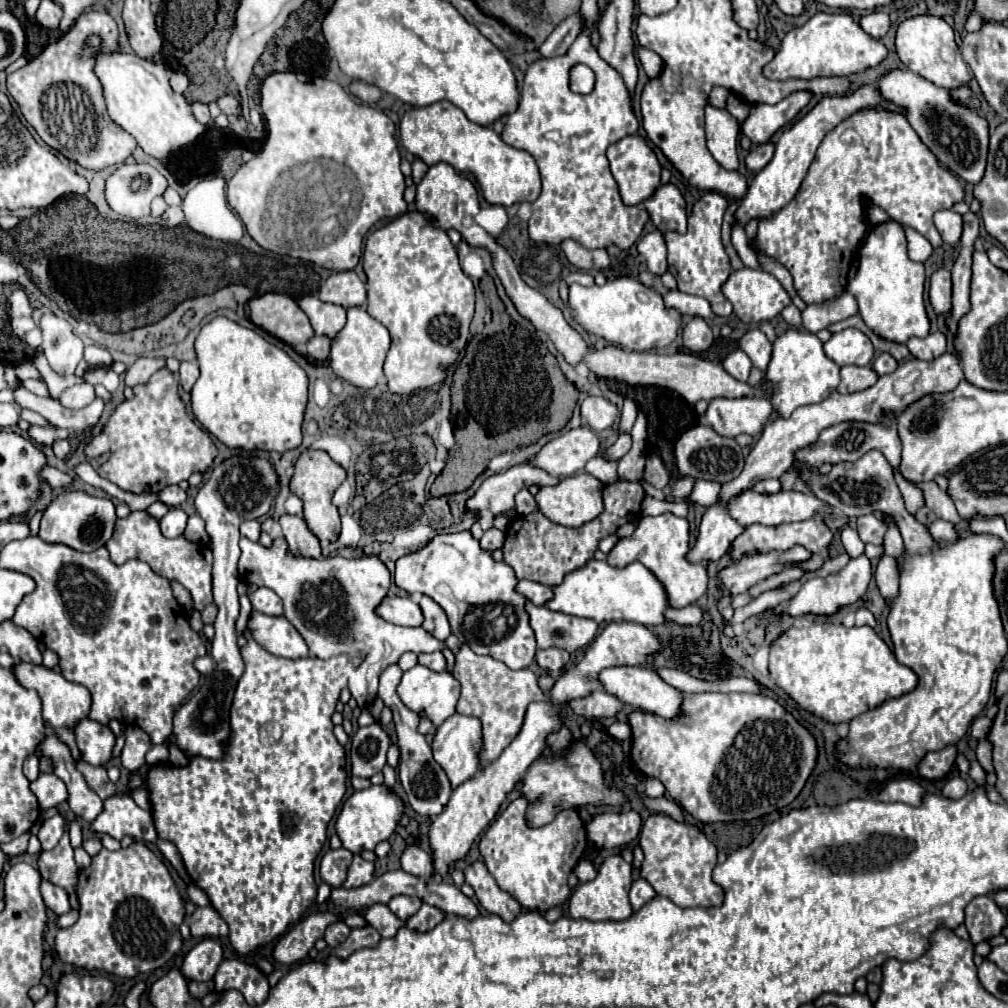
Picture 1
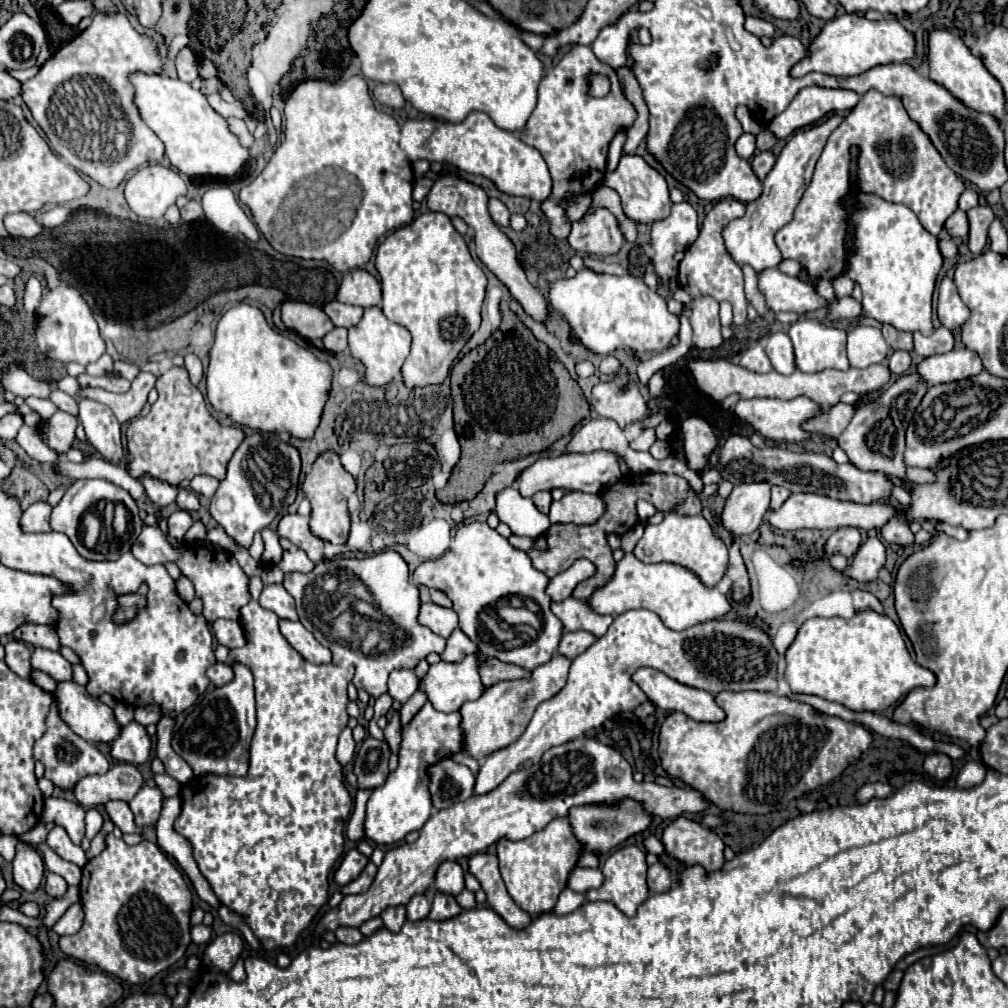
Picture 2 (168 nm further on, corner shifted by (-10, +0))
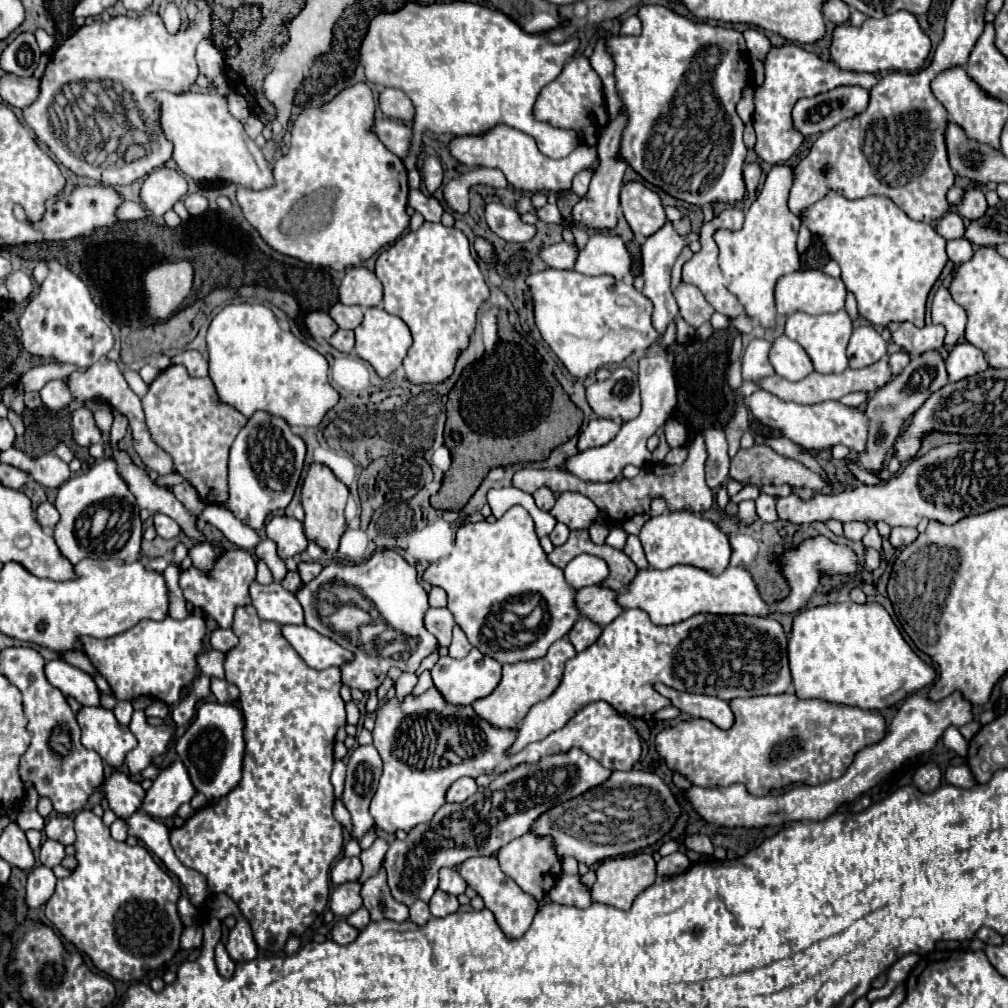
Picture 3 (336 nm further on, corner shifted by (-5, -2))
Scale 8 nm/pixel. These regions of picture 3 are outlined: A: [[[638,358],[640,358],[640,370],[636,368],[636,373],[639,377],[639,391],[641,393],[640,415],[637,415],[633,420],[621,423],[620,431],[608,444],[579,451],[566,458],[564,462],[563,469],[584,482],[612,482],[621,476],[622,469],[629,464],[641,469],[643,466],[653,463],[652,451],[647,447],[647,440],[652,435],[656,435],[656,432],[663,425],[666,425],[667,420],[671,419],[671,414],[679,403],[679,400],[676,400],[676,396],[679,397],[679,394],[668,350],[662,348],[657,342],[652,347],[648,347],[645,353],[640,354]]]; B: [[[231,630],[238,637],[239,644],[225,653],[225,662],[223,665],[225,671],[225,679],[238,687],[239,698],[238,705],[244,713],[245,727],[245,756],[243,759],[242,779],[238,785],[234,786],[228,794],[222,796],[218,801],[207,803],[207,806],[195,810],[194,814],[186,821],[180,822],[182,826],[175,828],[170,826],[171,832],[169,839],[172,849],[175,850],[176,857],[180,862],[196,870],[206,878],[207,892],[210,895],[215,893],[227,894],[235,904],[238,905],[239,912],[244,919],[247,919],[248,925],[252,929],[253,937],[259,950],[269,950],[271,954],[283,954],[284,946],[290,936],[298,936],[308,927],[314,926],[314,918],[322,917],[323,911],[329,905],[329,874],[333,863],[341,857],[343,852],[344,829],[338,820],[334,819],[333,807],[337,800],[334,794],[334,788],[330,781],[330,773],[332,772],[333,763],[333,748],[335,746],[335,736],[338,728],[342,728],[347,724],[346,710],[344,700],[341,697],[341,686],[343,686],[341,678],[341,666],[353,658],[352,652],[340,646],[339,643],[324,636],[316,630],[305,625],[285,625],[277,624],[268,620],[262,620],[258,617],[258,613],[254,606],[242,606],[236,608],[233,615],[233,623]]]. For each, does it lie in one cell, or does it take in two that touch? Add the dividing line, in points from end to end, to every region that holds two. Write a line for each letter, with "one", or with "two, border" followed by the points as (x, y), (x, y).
A: one
B: two, border (281, 626), (283, 637), (311, 667), (340, 667)

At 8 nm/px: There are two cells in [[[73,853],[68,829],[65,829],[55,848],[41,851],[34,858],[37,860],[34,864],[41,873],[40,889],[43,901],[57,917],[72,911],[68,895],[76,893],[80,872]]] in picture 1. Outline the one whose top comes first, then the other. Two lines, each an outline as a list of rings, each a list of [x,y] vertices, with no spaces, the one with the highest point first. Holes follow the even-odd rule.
[[[68,829],[52,850],[41,851],[35,856],[34,864],[41,873],[42,880],[63,888],[67,895],[76,893],[79,880],[79,868],[73,858]]]
[[[42,880],[40,889],[46,907],[49,908],[49,910],[52,910],[57,917],[72,911],[69,897],[63,888],[55,886],[55,884],[50,884],[49,882],[46,882],[46,880]]]

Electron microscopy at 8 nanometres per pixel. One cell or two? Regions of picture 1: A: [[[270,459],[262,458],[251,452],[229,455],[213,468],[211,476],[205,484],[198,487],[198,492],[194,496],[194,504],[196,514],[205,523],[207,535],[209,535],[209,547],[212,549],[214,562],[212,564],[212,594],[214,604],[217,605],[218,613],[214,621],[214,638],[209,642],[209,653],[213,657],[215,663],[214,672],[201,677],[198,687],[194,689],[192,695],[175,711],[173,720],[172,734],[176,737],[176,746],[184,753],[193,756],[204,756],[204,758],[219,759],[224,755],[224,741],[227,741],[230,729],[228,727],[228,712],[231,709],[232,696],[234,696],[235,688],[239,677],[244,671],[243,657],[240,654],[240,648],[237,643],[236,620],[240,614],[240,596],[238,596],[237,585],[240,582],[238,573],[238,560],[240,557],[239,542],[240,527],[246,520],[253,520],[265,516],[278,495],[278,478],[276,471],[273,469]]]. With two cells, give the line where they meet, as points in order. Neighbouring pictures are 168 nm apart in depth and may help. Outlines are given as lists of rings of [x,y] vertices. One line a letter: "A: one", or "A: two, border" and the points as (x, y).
A: one

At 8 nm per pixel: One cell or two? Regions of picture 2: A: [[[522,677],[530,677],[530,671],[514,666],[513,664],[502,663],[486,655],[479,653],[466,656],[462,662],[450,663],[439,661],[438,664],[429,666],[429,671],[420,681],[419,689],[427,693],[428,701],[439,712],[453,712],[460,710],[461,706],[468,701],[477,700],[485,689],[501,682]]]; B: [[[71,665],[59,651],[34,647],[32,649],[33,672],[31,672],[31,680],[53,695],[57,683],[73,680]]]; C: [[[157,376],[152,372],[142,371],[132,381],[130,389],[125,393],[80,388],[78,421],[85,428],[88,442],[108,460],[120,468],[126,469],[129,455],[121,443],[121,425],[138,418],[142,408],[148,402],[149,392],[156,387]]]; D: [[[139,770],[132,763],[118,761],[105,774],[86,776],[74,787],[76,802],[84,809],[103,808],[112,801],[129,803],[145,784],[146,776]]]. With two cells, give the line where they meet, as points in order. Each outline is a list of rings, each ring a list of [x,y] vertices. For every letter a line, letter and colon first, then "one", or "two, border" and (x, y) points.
A: two, border (482, 656), (479, 661), (479, 673), (480, 679), (486, 688)
B: two, border (33, 669), (36, 668), (44, 671), (57, 682)
C: two, border (79, 398), (86, 396), (96, 401), (101, 401), (111, 410), (120, 425)
D: one

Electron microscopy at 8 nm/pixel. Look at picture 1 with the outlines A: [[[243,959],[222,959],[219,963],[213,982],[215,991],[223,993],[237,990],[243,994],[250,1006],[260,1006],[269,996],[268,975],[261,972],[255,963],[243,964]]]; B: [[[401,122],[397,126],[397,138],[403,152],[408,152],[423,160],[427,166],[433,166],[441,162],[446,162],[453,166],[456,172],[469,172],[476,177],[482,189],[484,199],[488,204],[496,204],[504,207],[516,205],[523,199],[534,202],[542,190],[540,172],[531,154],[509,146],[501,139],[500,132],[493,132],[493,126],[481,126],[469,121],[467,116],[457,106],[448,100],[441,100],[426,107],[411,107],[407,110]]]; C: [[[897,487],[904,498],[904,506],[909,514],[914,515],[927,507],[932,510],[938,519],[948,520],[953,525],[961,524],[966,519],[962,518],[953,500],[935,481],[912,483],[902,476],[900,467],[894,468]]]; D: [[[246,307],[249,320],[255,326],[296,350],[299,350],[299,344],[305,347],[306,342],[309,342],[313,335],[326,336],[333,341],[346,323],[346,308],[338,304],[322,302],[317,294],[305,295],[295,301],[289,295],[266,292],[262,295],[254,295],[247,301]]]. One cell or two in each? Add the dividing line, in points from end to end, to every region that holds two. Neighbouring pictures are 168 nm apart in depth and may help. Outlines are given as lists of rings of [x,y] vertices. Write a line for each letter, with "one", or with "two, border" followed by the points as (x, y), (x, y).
A: one
B: one
C: two, border (916, 483), (923, 492), (925, 506)
D: two, border (297, 301), (296, 304), (308, 319), (314, 334)

